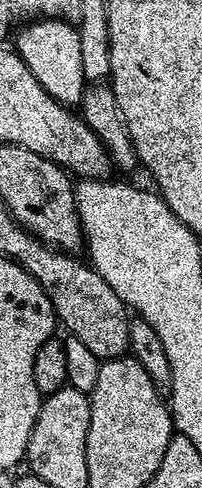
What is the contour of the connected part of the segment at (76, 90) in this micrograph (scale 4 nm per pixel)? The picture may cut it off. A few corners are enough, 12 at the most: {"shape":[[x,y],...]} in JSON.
{"shape":[[35,19],[17,30],[16,52],[63,107],[87,79],[77,28]]}

